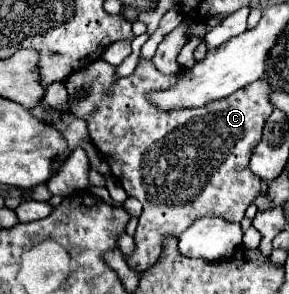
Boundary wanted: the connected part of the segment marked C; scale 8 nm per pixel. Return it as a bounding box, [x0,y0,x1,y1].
[67,58,273,272]

